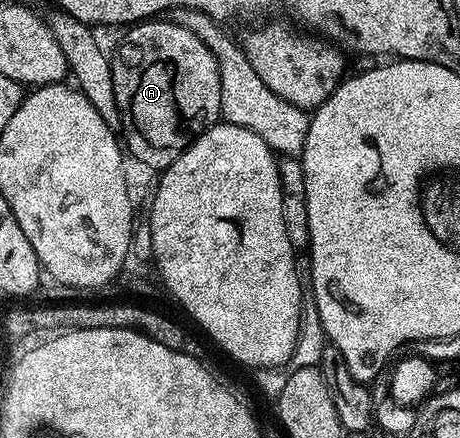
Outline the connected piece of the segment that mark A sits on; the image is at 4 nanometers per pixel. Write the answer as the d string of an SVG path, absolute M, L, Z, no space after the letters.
M152 17L132 23L110 56L113 93L126 150L139 163L162 172L202 131L221 119L221 77L214 53L181 25Z

